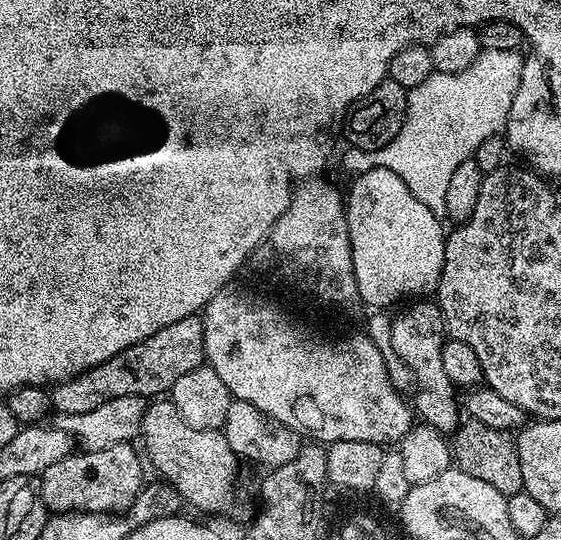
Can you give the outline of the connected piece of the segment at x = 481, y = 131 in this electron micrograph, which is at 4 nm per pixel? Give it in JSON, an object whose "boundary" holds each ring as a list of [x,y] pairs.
{"boundary":[[[491,49],[482,51],[467,69],[459,73],[434,71],[427,81],[408,88],[407,117],[403,129],[383,149],[352,152],[349,167],[353,173],[382,167],[398,175],[438,217],[445,215],[447,184],[455,169],[463,161],[472,159],[475,149],[487,141],[487,137],[501,135],[509,120],[511,101],[523,85],[521,75],[526,74],[525,59],[521,51]]]}

